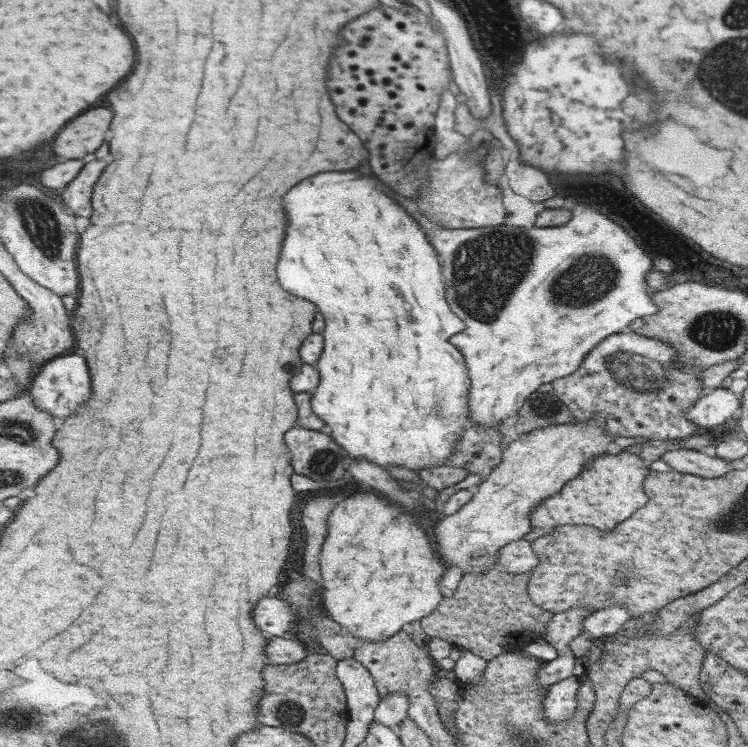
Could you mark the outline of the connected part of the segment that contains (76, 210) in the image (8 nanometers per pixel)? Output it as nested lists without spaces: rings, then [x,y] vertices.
[[[93,160],[83,167],[79,176],[61,194],[64,208],[75,216],[91,218],[93,212],[93,188],[99,182],[107,160]]]

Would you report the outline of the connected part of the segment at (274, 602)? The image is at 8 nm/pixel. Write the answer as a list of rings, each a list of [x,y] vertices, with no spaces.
[[[265,598],[259,602],[259,606],[253,612],[255,624],[267,635],[267,639],[272,637],[282,637],[289,633],[296,632],[298,615],[287,600],[275,598]]]

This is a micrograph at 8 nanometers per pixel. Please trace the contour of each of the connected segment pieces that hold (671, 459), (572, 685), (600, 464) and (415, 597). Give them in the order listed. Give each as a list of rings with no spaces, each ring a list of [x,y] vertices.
[[[667,450],[659,459],[673,471],[703,478],[722,477],[732,470],[729,461],[694,450]]]
[[[571,675],[547,688],[543,696],[543,712],[547,723],[558,724],[565,719],[573,719],[578,701],[576,694],[582,683],[582,677]]]
[[[627,451],[601,453],[585,464],[581,470],[583,474],[573,479],[575,482],[567,482],[561,492],[552,494],[535,506],[530,514],[531,526],[543,529],[563,524],[589,524],[603,532],[613,530],[637,508],[647,504],[648,496],[643,493],[643,480],[649,471],[648,464],[639,455]]]
[[[359,492],[339,502],[335,514],[331,514],[331,520],[328,518],[327,522],[331,522],[331,538],[327,538],[327,546],[323,546],[323,578],[327,578],[323,602],[327,602],[327,610],[331,610],[327,616],[333,622],[345,626],[359,642],[381,642],[394,637],[403,624],[437,611],[441,603],[437,582],[445,572],[445,566],[435,554],[425,528],[419,524],[419,516],[405,512],[403,507],[387,502],[373,492]]]

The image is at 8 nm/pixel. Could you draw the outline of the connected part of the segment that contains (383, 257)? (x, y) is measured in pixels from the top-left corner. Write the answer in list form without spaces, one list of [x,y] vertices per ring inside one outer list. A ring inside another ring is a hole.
[[[323,172],[315,178],[307,178],[299,182],[297,188],[291,188],[291,194],[287,194],[287,202],[283,202],[289,228],[287,228],[287,242],[283,244],[283,258],[279,260],[279,280],[283,282],[283,288],[295,296],[307,298],[313,304],[319,306],[325,318],[325,330],[323,330],[323,356],[317,362],[317,368],[321,370],[321,384],[319,390],[315,388],[312,393],[313,410],[329,426],[329,436],[334,439],[351,458],[367,458],[369,462],[379,464],[385,468],[387,464],[394,464],[415,471],[420,468],[431,468],[448,464],[448,458],[453,453],[453,444],[457,440],[457,432],[461,432],[468,422],[467,401],[470,388],[470,378],[467,378],[466,363],[455,346],[449,346],[447,338],[461,332],[463,322],[449,310],[445,298],[443,298],[443,286],[441,284],[441,270],[437,256],[431,248],[431,244],[425,240],[425,234],[417,226],[417,222],[401,210],[401,206],[389,198],[383,192],[383,186],[373,176],[361,176],[357,172]]]

